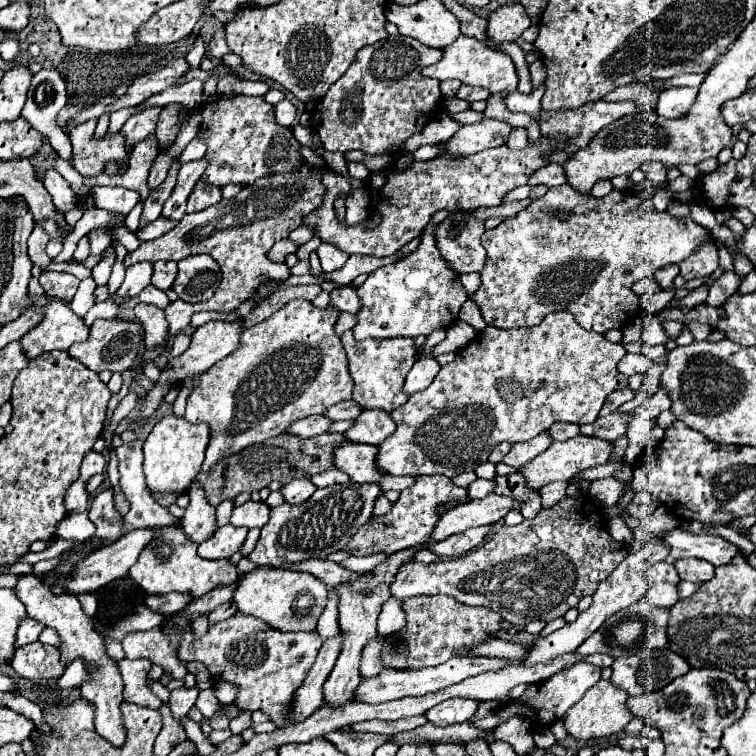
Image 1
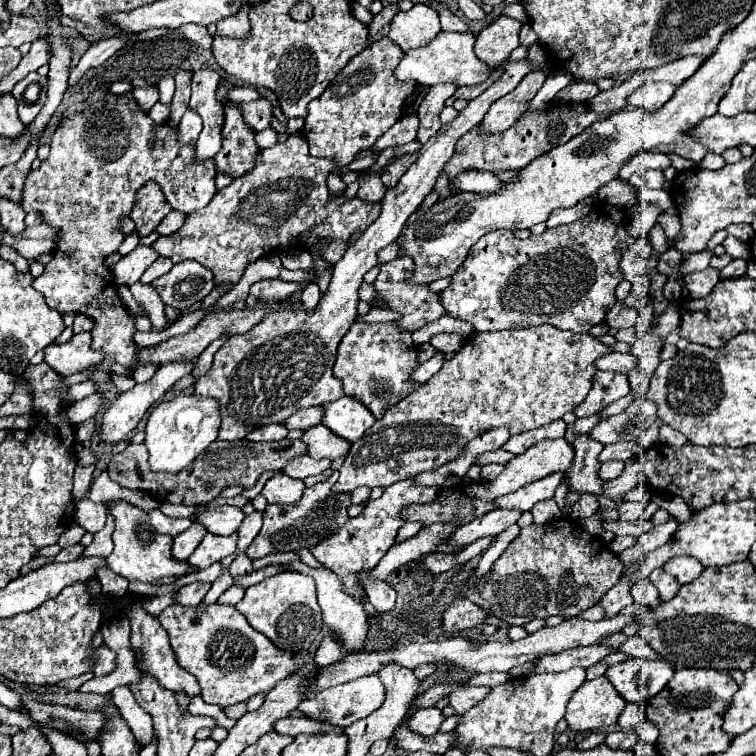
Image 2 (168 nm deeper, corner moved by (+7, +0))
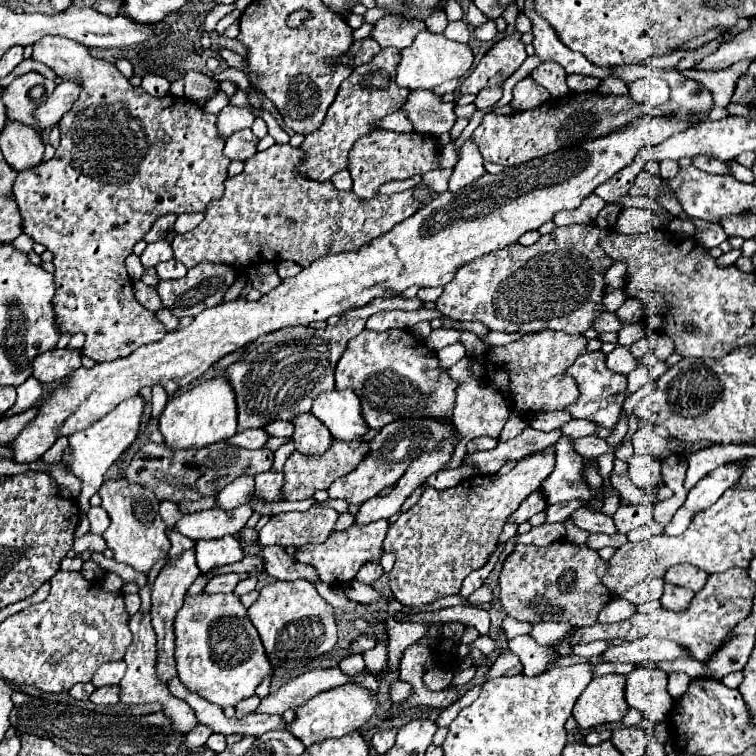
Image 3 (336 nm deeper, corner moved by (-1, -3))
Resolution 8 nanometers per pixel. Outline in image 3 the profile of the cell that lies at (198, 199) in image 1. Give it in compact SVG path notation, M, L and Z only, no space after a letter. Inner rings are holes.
M45 36L33 46L33 60L47 64L61 80L81 84L81 96L59 122L61 146L55 150L55 156L43 162L41 168L19 172L13 194L23 216L23 232L35 242L45 244L55 256L57 292L53 296L53 310L59 334L85 334L83 356L95 362L111 362L129 356L139 346L161 340L167 332L157 316L135 300L125 258L133 254L133 246L143 240L159 216L203 212L211 200L219 198L231 160L223 156L217 114L205 112L199 102L187 96L173 98L171 94L155 98L141 88L137 90L115 65L93 58L87 46L69 38Z

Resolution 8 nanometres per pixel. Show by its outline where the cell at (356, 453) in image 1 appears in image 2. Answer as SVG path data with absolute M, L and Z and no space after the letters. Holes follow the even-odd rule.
M317 425L313 429L307 429L303 439L309 445L309 455L313 459L329 459L335 461L339 457L347 457L351 451L351 443L331 433L325 425Z

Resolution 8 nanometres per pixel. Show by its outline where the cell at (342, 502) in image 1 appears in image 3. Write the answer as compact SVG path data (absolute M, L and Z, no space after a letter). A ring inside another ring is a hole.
M313 506L307 512L285 512L271 516L271 520L259 530L261 546L303 546L321 544L331 534L339 514L331 508Z

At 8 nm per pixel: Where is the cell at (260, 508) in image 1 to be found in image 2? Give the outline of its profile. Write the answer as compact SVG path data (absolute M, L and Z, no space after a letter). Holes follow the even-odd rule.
M221 505L213 511L205 511L199 517L195 517L195 521L205 525L205 529L209 533L221 536L237 533L243 519L245 519L245 513L239 507L233 507L233 505Z

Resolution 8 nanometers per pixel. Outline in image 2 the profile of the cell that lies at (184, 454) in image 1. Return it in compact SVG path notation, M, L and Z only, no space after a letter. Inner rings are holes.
M179 395L171 401L159 403L145 427L145 445L149 451L149 467L151 471L167 471L179 473L187 465L191 465L207 447L217 439L217 431L221 425L219 409L213 399L193 397L193 395Z

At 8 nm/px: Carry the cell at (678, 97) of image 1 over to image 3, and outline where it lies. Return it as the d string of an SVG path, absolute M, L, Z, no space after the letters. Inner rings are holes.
M639 78L629 82L629 96L639 104L665 104L669 100L669 86L661 78Z

